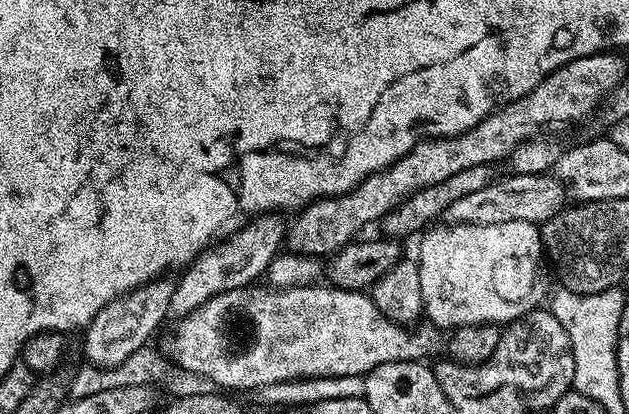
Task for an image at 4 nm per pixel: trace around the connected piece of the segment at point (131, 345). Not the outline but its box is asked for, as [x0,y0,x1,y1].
[83,280,175,369]

